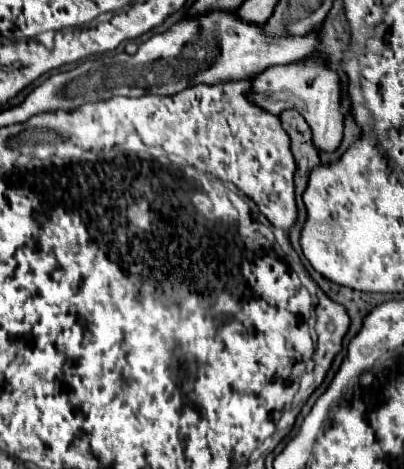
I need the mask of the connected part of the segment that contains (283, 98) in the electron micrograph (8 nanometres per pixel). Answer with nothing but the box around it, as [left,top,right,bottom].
[250,60,342,152]

